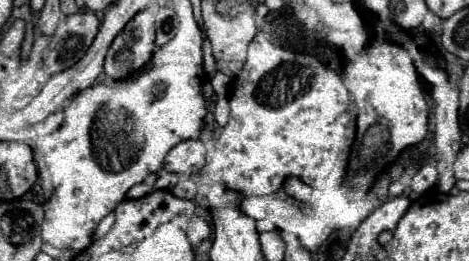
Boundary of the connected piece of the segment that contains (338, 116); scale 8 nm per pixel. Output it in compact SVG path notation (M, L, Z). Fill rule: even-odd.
M261 29L249 43L247 61L241 73L233 79L235 87L229 95L231 119L221 129L211 155L211 173L221 179L227 189L239 191L245 197L269 195L283 187L287 177L297 177L312 189L321 189L335 179L345 178L349 156L356 135L357 106L341 77L325 67L317 57L293 53L273 45Z

